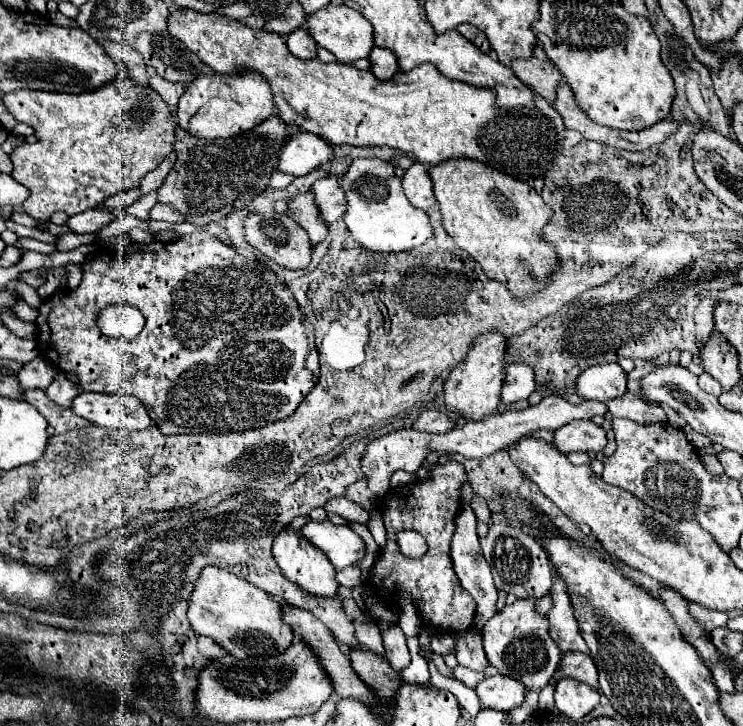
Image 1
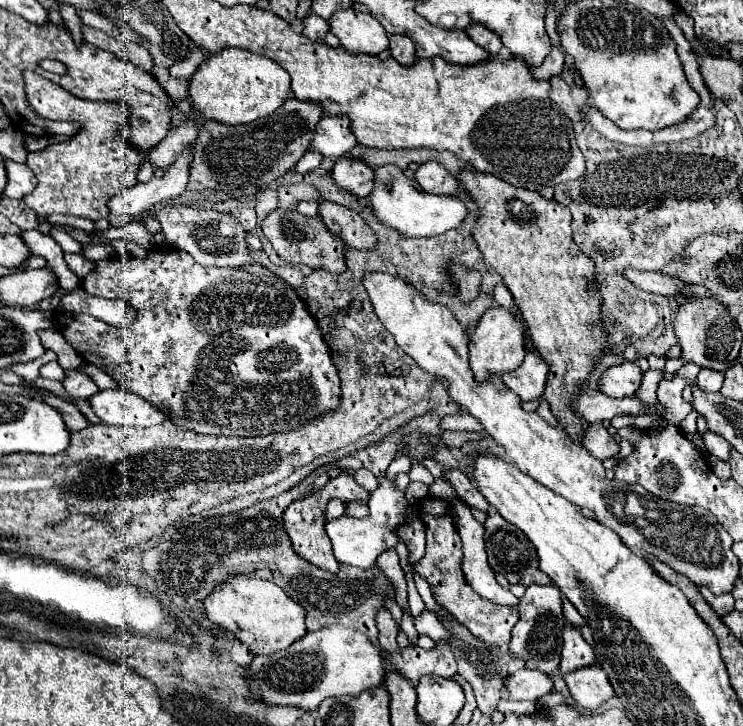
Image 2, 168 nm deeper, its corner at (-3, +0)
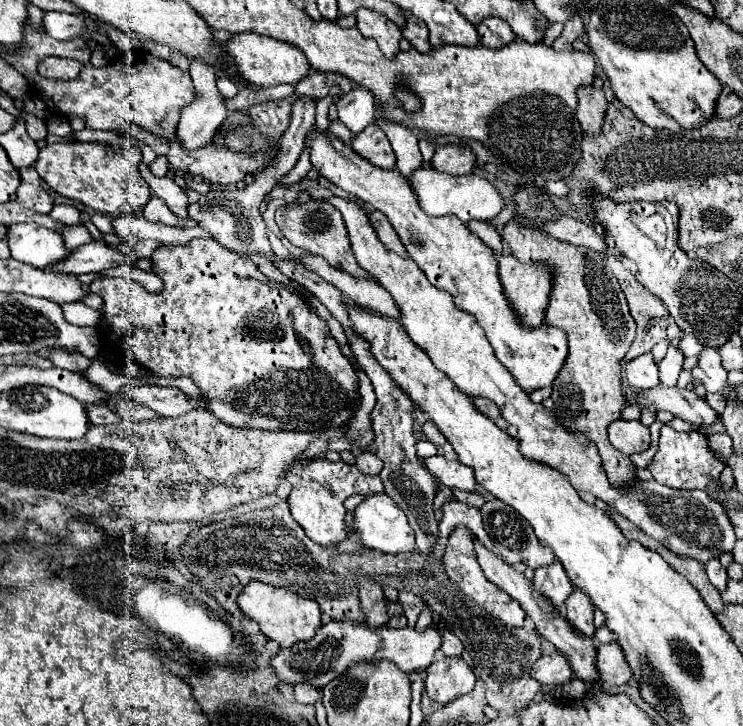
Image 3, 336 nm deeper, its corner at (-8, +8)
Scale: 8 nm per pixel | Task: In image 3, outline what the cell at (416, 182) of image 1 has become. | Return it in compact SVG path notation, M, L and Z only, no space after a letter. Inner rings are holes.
M459 145L439 147L431 159L431 167L435 171L449 175L467 175L473 171L473 165L475 165L475 155Z

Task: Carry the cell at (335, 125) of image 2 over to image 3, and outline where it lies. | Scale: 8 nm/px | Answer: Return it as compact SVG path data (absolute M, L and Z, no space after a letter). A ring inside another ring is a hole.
M355 87L347 95L343 95L337 103L337 115L339 121L353 133L357 135L363 131L369 123L375 121L375 101L373 95Z

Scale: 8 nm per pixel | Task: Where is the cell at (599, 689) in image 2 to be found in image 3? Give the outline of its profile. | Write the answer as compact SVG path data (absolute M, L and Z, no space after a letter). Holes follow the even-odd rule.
M611 641L607 645L599 645L595 667L599 671L599 683L609 687L619 687L631 679L631 669L627 667L627 661L623 657L621 647L617 641Z

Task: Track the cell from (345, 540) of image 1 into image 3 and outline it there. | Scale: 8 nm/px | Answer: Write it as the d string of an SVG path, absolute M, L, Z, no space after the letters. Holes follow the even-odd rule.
M375 493L369 495L357 505L353 511L353 523L351 531L361 541L363 547L381 551L381 553L397 553L397 551L413 551L415 549L415 533L407 523L405 513L397 507L397 503L387 493Z

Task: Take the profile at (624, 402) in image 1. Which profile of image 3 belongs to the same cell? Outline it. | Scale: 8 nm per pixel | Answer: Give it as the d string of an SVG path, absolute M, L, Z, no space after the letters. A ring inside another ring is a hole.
M669 347L665 359L659 363L659 381L667 387L677 385L677 377L681 373L681 365L683 365L683 353L675 347Z

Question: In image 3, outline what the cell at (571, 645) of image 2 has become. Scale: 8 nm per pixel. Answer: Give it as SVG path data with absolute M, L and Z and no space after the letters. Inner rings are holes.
M579 591L571 593L571 597L565 601L567 621L571 623L571 627L575 627L575 631L583 631L583 635L593 635L595 633L593 609L595 607L589 601L589 597L579 593Z

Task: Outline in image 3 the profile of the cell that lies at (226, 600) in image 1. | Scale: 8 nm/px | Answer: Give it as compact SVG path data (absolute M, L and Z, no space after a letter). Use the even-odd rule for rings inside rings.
M251 581L247 583L247 587L243 587L237 605L241 613L255 621L261 627L261 633L269 641L279 643L279 647L291 647L297 641L311 639L321 625L321 611L313 599L305 599L283 587L273 587L259 581Z

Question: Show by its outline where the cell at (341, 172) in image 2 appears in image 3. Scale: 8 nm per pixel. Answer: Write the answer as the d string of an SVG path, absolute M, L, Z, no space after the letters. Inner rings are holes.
M371 123L367 129L357 133L351 141L351 149L359 157L373 163L375 167L383 167L383 169L395 167L395 153L389 145L387 135L383 133L383 129L377 123Z

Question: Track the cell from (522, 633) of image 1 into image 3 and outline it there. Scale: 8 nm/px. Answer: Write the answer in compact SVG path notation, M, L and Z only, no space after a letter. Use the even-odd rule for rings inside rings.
M557 561L551 567L541 567L535 571L533 587L557 609L561 609L563 603L567 601L567 595L575 591L569 577L565 575L565 569Z

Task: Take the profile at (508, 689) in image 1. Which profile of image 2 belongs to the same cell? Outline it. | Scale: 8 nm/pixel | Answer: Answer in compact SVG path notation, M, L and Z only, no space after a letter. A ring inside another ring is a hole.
M520 669L506 681L506 691L510 699L516 701L538 701L542 695L550 693L554 683L550 675L536 669Z

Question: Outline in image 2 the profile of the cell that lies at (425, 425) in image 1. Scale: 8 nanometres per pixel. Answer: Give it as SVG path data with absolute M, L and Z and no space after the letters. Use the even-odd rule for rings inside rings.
M460 411L456 415L446 415L440 421L440 427L442 431L482 431L484 429L484 425L466 411Z

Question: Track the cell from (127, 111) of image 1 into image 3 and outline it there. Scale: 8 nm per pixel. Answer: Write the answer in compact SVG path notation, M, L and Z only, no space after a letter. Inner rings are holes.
M51 143L39 151L35 171L57 195L119 217L139 213L149 201L149 185L139 175L139 161L139 149L121 149L105 143Z

